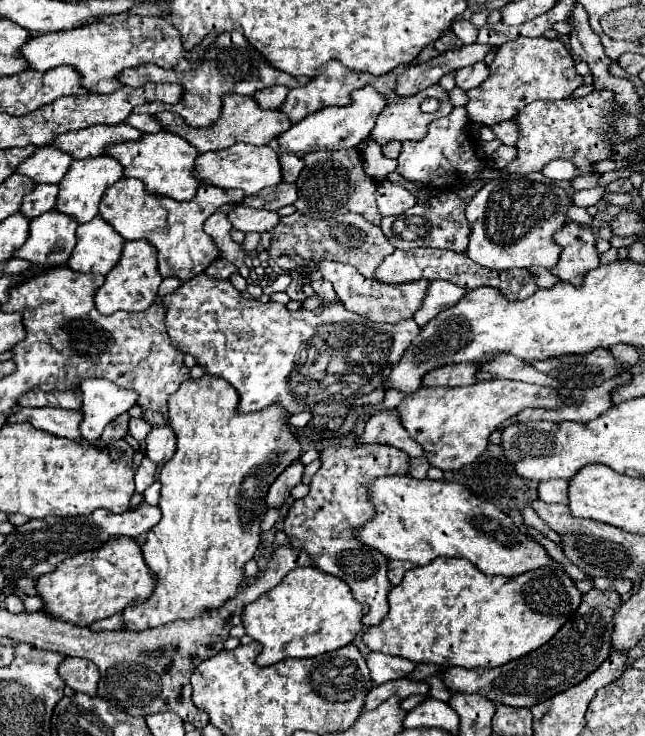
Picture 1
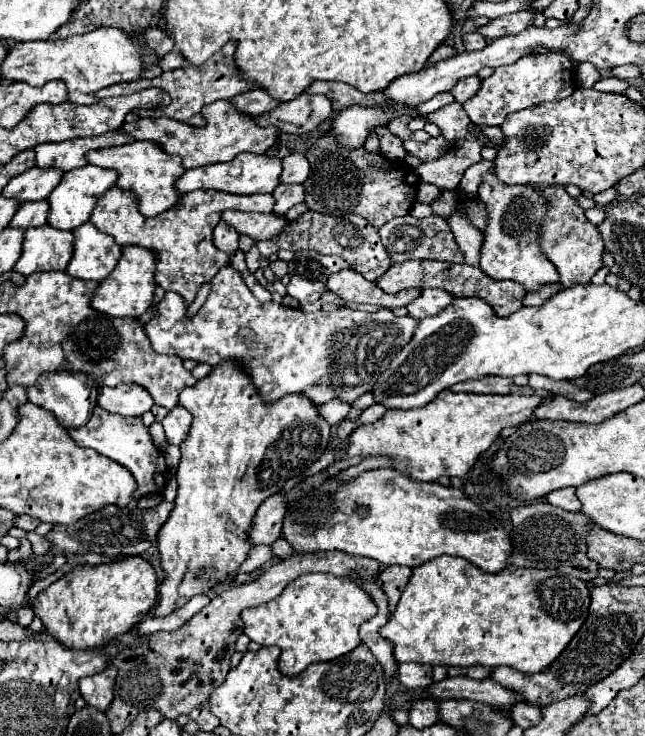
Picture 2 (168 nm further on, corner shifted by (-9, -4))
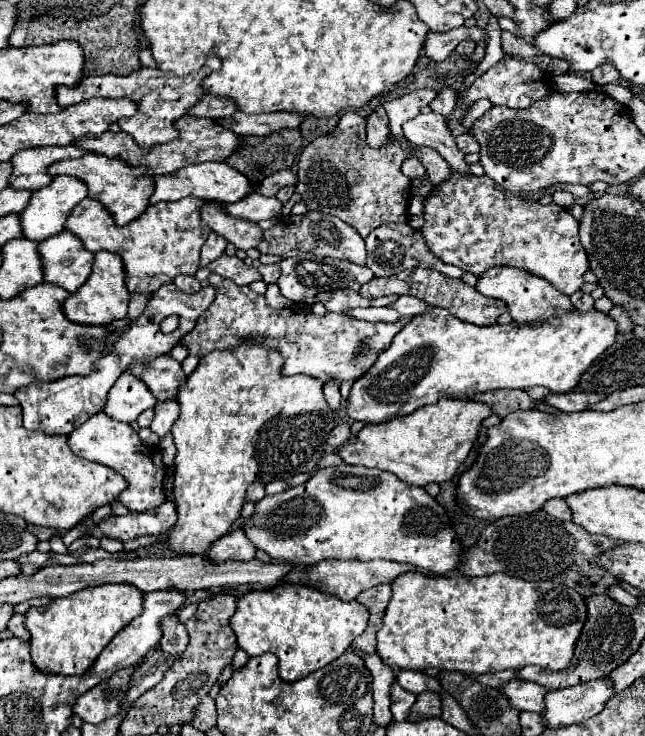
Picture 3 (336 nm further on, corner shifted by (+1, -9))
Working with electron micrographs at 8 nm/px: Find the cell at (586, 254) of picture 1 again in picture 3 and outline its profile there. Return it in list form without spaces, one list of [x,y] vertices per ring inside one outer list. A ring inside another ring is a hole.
[[[452,170],[452,176],[434,186],[424,200],[422,218],[424,226],[420,231],[424,242],[428,244],[428,250],[436,254],[436,258],[440,258],[442,262],[458,266],[464,272],[482,276],[488,268],[496,266],[520,268],[548,280],[552,286],[568,296],[580,290],[580,286],[584,284],[582,276],[588,270],[588,258],[578,238],[578,220],[566,208],[554,202],[546,206],[542,206],[540,202],[526,202],[514,194],[500,190],[488,176],[460,176],[460,172]]]

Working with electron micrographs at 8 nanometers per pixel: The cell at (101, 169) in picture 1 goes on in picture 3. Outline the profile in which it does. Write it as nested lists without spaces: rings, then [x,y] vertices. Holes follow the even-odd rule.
[[[56,176],[48,186],[36,190],[30,196],[28,206],[18,214],[20,216],[20,224],[22,224],[24,238],[34,240],[34,242],[42,242],[42,240],[54,236],[56,232],[64,230],[64,222],[70,216],[72,208],[78,202],[82,202],[86,196],[88,196],[88,188],[84,186],[84,182],[74,180],[72,176]]]

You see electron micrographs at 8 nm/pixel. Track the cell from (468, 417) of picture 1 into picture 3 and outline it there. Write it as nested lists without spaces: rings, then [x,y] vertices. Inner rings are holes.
[[[440,398],[428,408],[418,408],[412,412],[412,416],[394,418],[388,424],[364,426],[356,436],[356,444],[344,444],[338,448],[338,452],[346,464],[386,470],[406,484],[442,484],[452,480],[458,466],[466,460],[476,442],[482,420],[490,414],[490,406],[474,400]]]

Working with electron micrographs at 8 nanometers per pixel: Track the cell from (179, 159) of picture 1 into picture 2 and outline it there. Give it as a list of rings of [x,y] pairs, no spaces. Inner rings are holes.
[[[132,141],[122,147],[108,147],[108,149],[94,149],[86,155],[92,165],[104,167],[104,169],[116,169],[120,173],[118,177],[118,187],[120,189],[132,189],[138,195],[140,201],[140,213],[146,217],[154,217],[158,213],[164,213],[166,209],[174,207],[180,199],[182,193],[174,187],[180,175],[184,175],[182,159],[174,159],[174,155],[166,155],[158,143],[146,143],[146,141]]]

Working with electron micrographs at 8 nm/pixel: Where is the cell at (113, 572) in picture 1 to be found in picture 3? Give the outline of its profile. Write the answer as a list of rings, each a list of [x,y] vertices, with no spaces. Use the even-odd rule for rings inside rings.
[[[102,584],[84,588],[72,596],[58,598],[42,608],[26,612],[26,628],[30,630],[32,662],[40,672],[80,676],[92,668],[108,642],[142,612],[142,592],[130,584]]]

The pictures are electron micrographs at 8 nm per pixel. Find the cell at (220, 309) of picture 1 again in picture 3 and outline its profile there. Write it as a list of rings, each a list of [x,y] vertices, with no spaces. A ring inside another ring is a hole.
[[[212,274],[210,284],[218,286],[214,304],[198,318],[196,328],[182,338],[182,344],[190,354],[204,356],[208,350],[226,350],[228,346],[238,344],[244,336],[262,338],[270,348],[276,348],[284,356],[284,374],[308,374],[322,382],[328,380],[358,380],[364,376],[376,358],[392,344],[394,336],[404,328],[402,322],[384,324],[384,322],[366,322],[356,320],[348,314],[314,314],[314,312],[286,312],[274,310],[266,304],[264,296],[252,292],[248,286],[236,286],[232,280]]]

